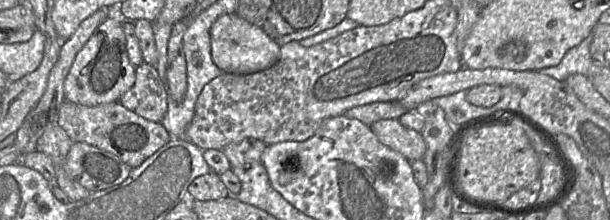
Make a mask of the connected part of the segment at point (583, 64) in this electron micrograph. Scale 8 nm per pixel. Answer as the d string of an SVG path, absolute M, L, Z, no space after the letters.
M593 31L579 45L568 50L559 64L543 68L539 72L558 81L564 81L572 74L587 75L592 64L590 54L592 39Z

